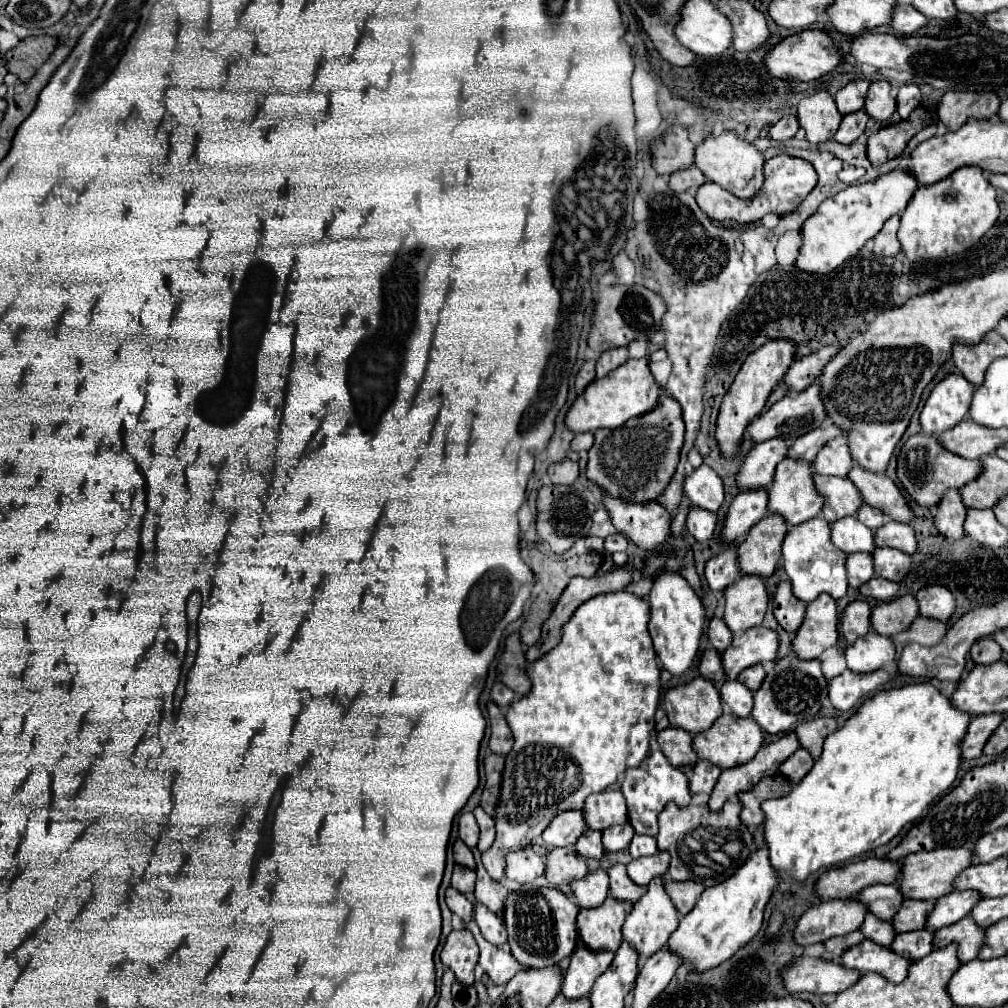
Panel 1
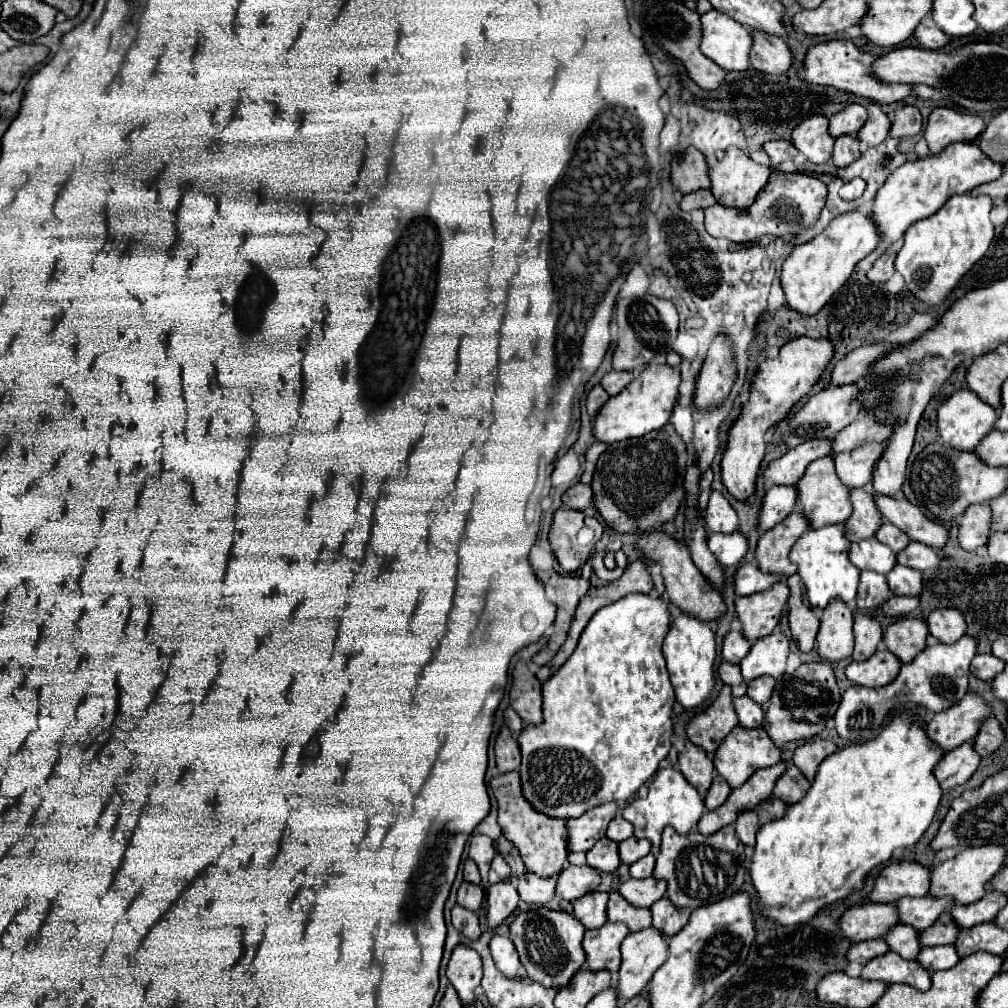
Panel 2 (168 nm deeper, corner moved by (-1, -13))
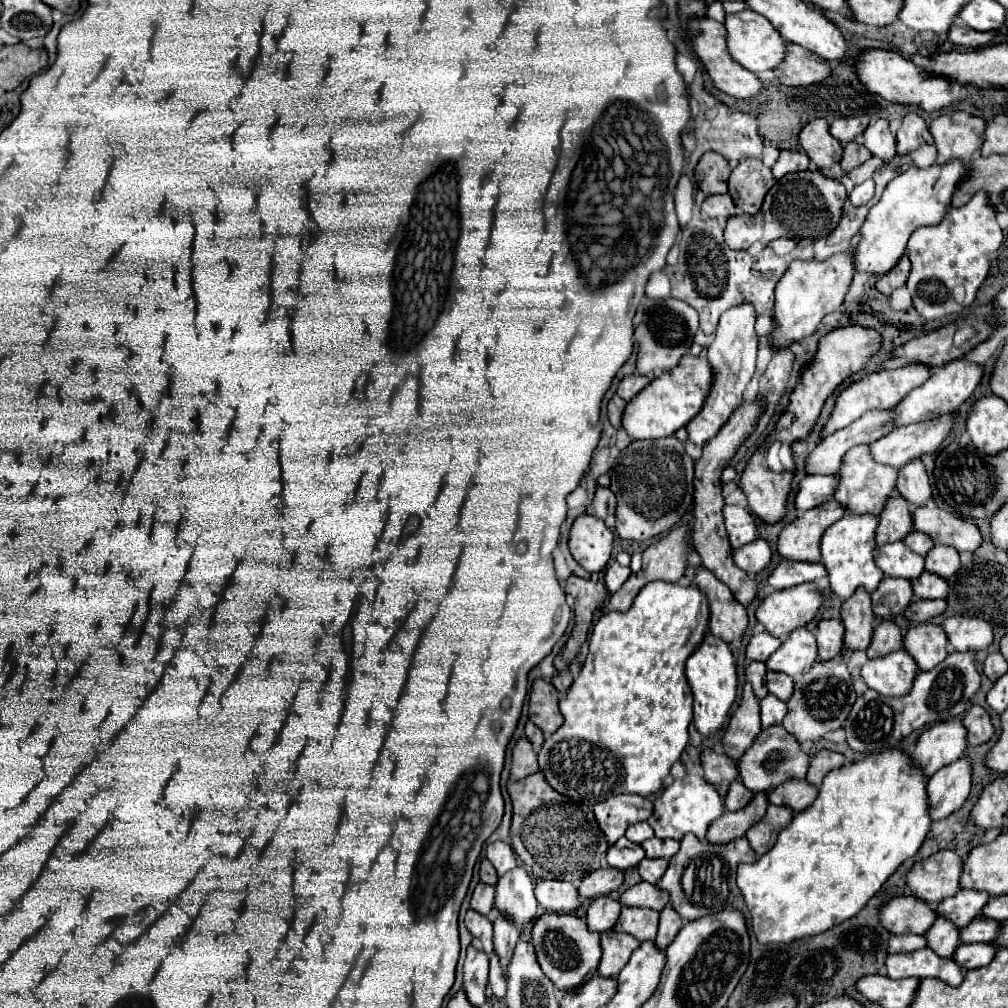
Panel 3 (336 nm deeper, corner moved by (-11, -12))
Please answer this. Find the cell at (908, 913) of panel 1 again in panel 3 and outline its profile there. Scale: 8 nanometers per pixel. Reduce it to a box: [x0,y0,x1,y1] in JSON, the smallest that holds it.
[960,917,998,943]

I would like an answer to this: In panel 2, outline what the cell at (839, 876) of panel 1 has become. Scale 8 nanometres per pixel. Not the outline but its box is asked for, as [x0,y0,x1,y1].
[872,860,930,902]

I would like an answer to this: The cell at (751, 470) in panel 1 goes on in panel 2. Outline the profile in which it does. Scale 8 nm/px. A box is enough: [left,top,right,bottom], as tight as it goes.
[764,438,832,484]

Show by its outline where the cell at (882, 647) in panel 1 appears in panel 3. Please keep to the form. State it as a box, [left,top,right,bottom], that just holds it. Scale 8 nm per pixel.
[860,649,918,695]

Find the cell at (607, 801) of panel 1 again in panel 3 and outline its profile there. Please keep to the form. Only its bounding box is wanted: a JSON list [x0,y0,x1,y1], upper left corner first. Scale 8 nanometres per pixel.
[626,821,654,843]

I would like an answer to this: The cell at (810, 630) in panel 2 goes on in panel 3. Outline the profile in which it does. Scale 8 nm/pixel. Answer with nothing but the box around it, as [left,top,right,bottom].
[816,619,844,659]

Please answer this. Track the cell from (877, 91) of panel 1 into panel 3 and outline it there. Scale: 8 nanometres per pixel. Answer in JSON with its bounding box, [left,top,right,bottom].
[864,119,896,161]

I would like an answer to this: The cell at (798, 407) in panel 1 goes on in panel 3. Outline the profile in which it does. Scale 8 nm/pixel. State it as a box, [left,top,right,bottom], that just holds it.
[820,365,930,437]

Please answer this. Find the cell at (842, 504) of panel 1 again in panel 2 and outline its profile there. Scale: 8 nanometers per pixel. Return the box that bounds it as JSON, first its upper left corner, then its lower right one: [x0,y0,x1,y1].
[846,488,882,542]

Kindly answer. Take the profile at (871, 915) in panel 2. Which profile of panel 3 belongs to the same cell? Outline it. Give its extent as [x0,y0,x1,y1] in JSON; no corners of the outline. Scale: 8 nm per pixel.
[878,895,936,935]

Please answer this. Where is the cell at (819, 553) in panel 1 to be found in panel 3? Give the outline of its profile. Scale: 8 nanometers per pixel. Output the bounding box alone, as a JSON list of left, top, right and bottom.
[820,513,884,599]

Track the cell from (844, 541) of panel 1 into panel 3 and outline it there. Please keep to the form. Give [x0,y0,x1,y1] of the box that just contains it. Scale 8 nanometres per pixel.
[874,541,924,579]

